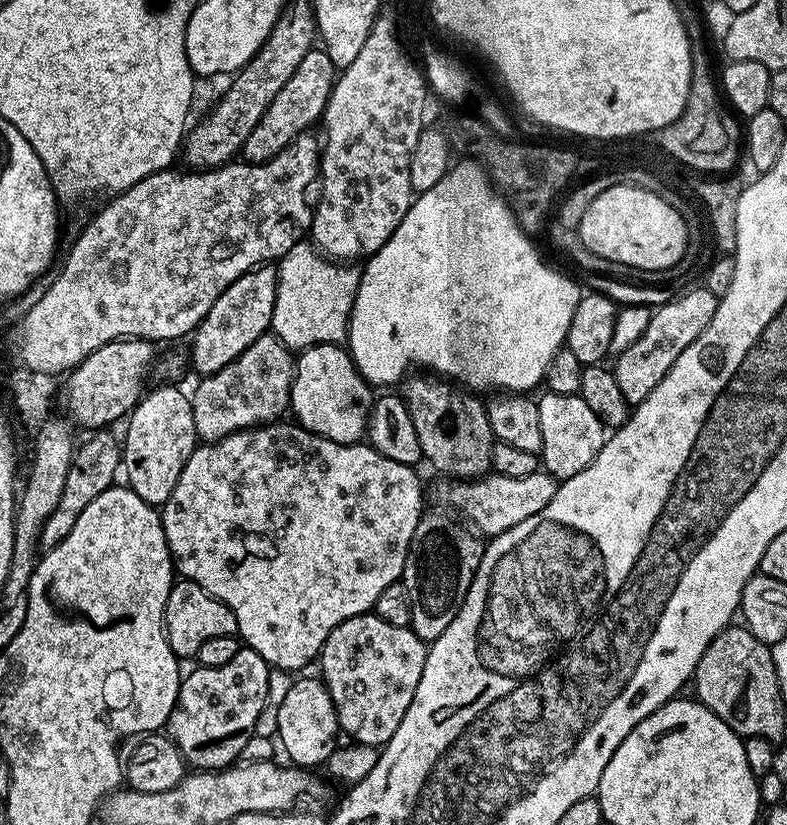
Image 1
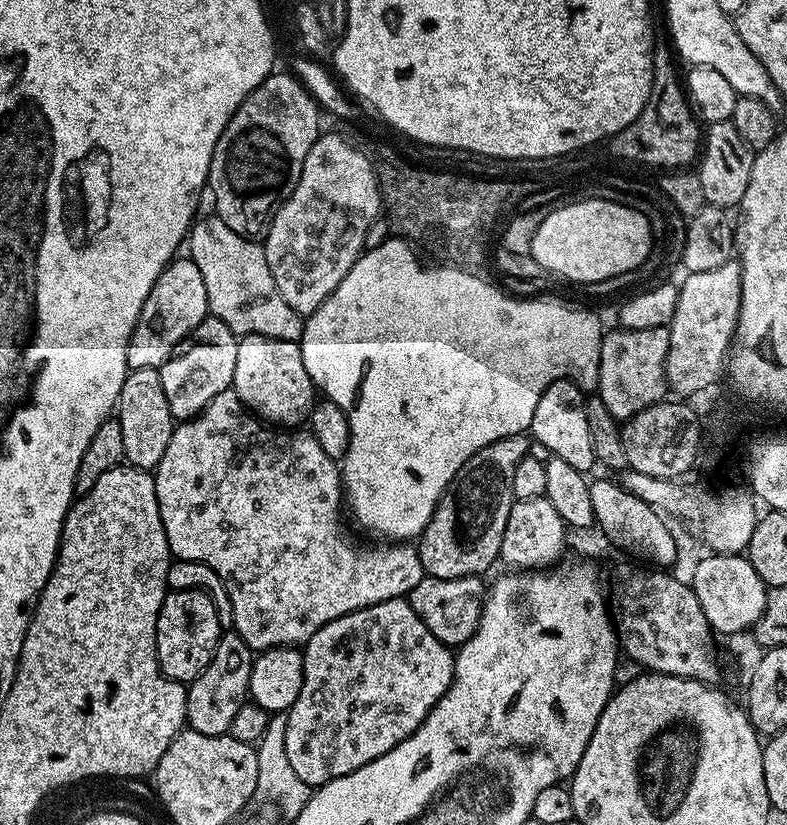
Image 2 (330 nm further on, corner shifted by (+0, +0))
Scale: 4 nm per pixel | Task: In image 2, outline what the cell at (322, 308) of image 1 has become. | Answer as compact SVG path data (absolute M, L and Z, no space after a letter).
M209 214L205 220L197 219L193 223L186 237L186 248L192 251L189 252L190 258L198 270L202 270L209 313L226 322L237 337L258 335L299 341L304 332L305 317L286 306L286 298L278 294L274 274L270 274L270 266L266 266L263 243L234 234L219 216Z

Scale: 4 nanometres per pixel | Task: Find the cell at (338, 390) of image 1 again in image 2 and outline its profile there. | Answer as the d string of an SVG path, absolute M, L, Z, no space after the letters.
M245 336L238 346L238 362L234 362L232 388L244 403L245 409L251 410L259 419L272 426L283 426L292 430L309 419L312 406L318 399L318 389L312 383L310 374L306 374L306 362L302 362L302 350L295 340L275 340L269 336Z

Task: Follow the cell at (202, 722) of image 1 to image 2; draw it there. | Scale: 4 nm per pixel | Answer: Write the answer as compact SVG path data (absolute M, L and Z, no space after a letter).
M228 630L221 635L214 658L208 668L197 680L187 685L188 714L186 724L198 734L222 736L232 731L234 714L249 699L248 687L254 659L253 649L235 630Z

